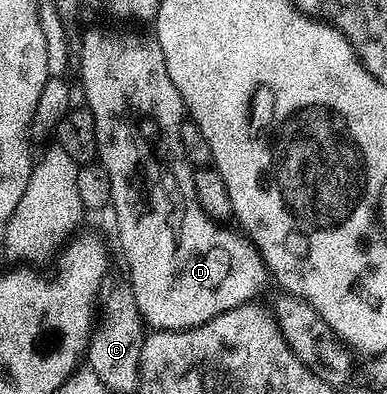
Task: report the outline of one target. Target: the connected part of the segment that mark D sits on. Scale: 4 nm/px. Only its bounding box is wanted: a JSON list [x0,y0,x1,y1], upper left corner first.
[81,28,270,332]

